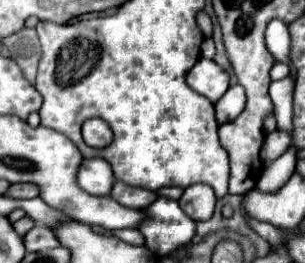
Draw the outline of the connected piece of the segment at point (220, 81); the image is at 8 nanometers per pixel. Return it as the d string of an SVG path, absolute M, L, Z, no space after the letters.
M199 59L197 65L187 73L187 85L205 95L209 101L217 101L229 87L229 75L213 61L213 59Z

